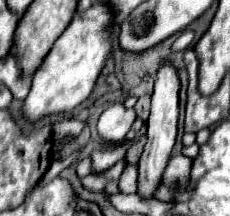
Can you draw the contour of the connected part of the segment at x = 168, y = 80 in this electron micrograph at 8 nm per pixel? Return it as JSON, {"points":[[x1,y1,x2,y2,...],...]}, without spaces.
{"points":[[163,61,155,75,155,87,151,95,151,115,147,119,147,127,149,127,147,145,139,159,139,195,147,199,153,197,153,191,161,183,161,175,171,157,171,149,175,145,177,119,179,119,179,87,181,87,181,81,179,81,177,69,169,61]]}

